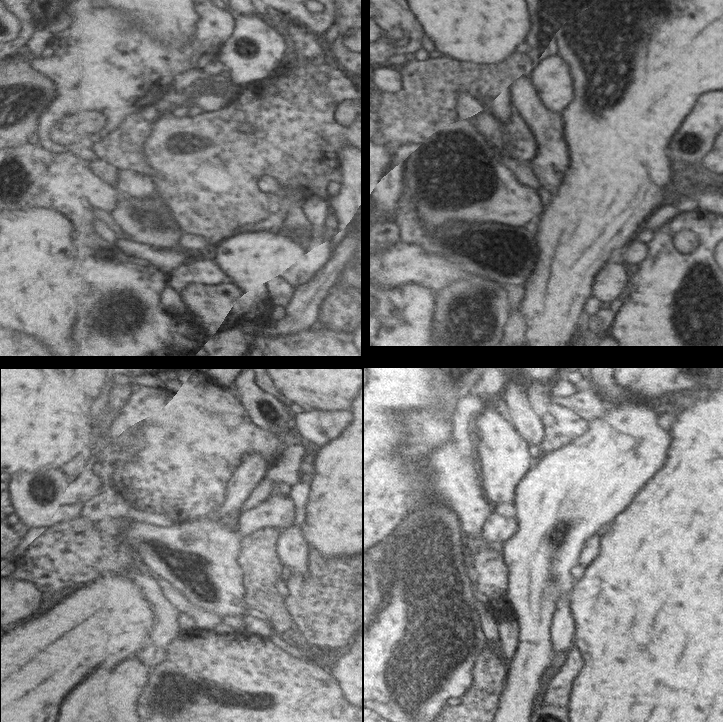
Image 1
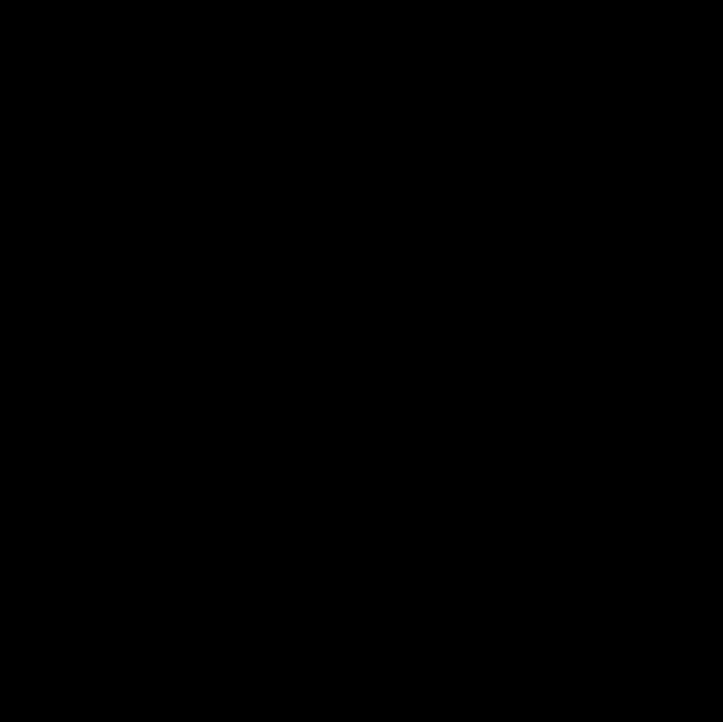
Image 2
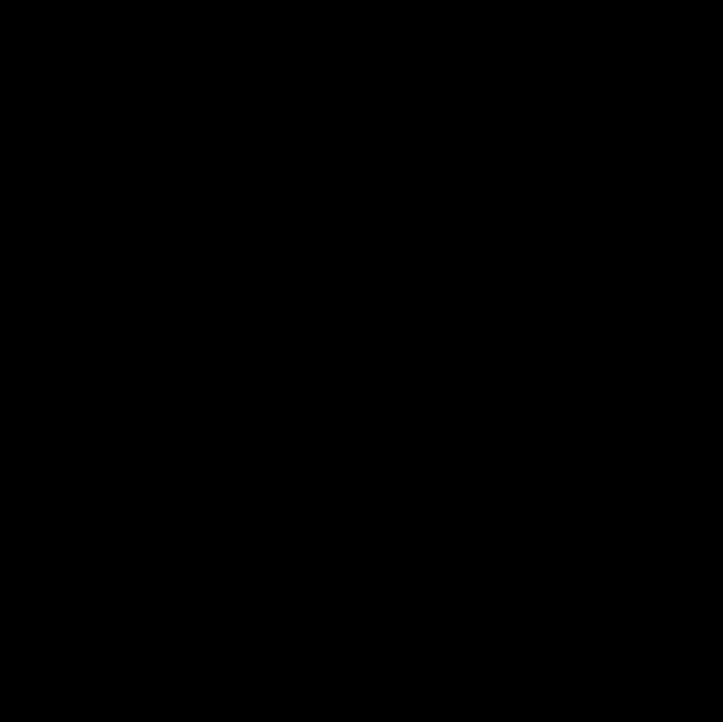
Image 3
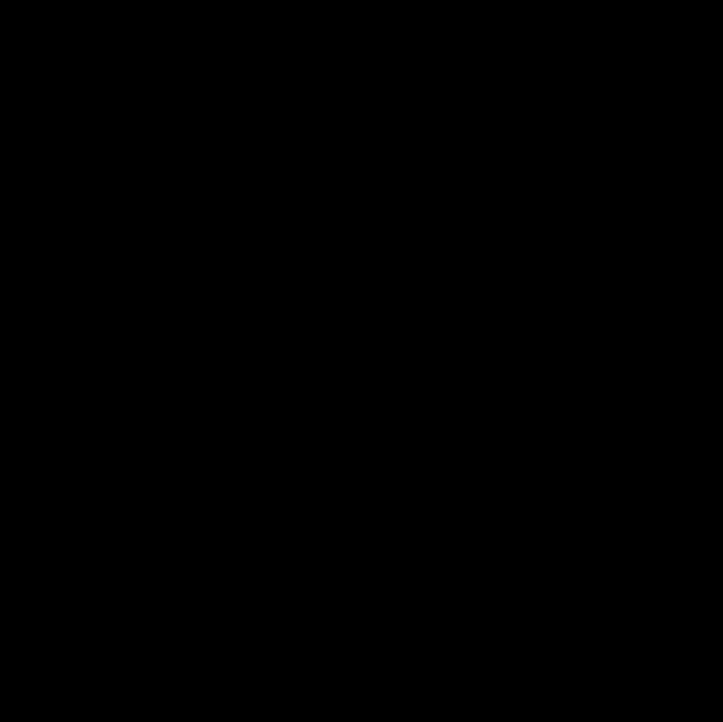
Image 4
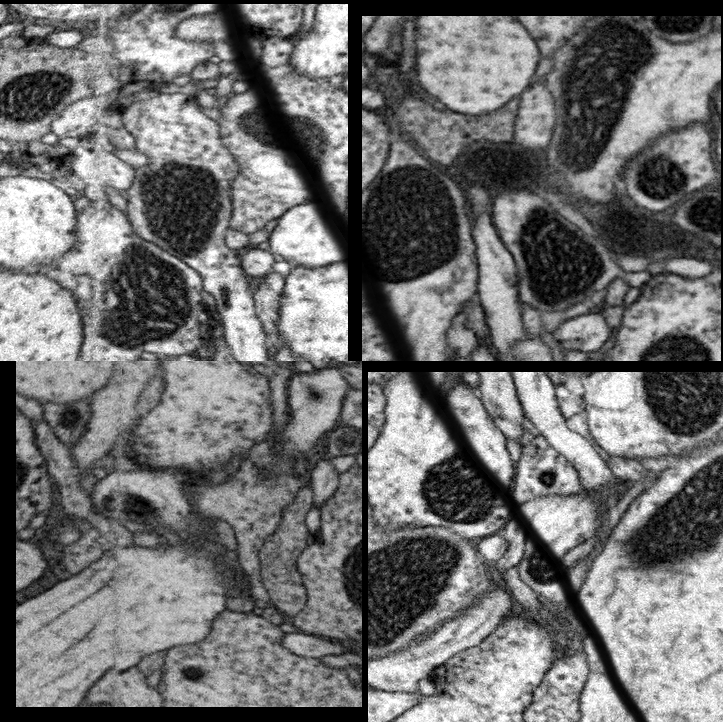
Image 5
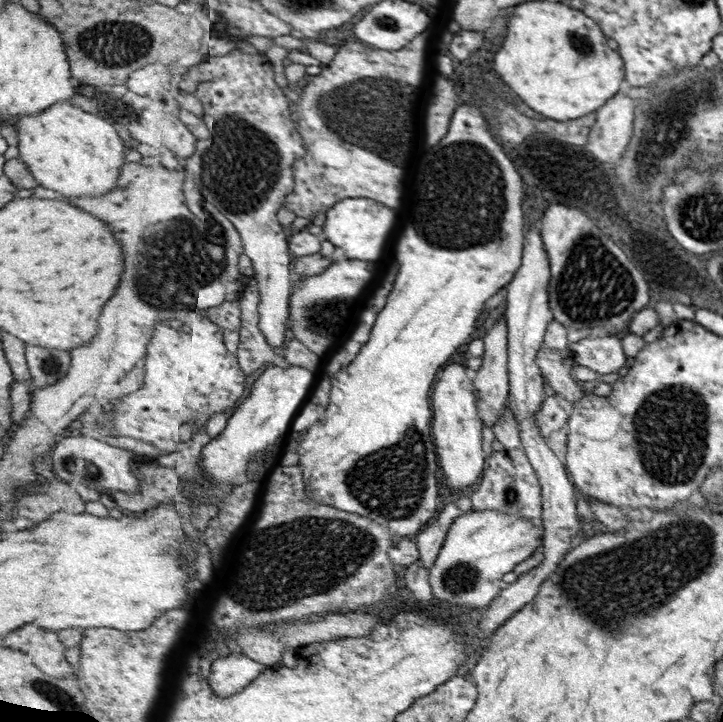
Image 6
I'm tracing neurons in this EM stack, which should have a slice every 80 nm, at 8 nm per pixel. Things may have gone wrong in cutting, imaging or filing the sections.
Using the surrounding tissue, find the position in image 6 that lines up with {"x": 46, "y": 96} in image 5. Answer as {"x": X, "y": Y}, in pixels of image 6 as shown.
{"x": 130, "y": 47}

